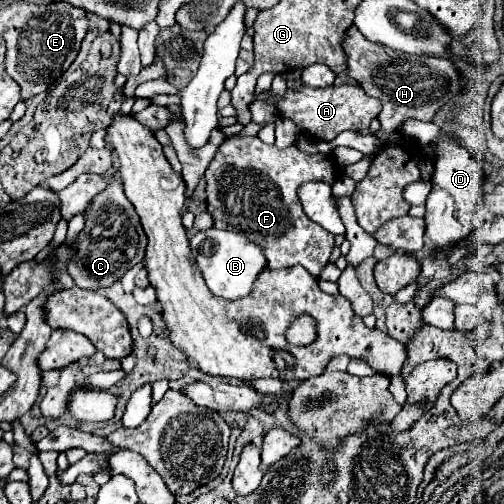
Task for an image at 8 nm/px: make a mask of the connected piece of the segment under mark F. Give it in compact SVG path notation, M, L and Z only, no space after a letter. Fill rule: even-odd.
M228 135L204 175L212 179L206 187L206 211L212 215L214 227L244 233L252 243L260 245L270 269L302 265L308 273L320 275L332 255L334 235L304 213L298 187L310 181L334 185L336 171L332 155L304 153L296 145L278 149L258 137Z

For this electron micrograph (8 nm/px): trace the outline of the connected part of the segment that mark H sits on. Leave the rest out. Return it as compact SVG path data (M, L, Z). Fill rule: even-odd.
M354 25L348 27L342 39L344 53L348 57L348 75L358 81L358 85L372 97L384 101L384 109L378 115L384 131L396 131L402 121L408 117L420 121L432 121L434 113L450 103L456 95L462 93L460 75L454 63L446 57L430 57L430 55L410 55L402 51L394 51L390 47L382 47L370 39L366 39Z

